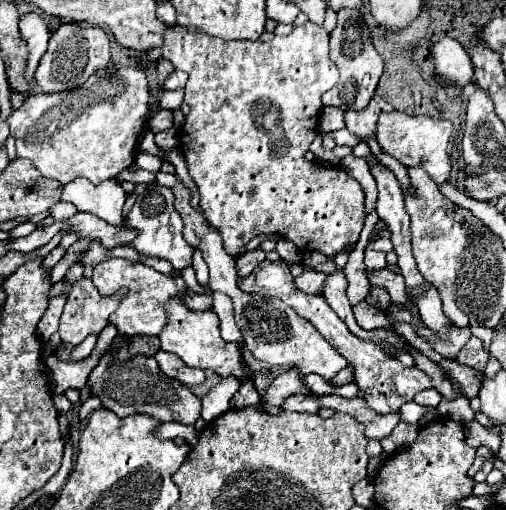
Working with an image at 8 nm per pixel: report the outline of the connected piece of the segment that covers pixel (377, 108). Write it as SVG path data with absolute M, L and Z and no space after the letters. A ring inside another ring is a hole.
M373 95L367 109L363 109L363 111L345 111L345 127L351 133L355 133L361 141L365 141L367 137L375 137L377 117L385 111L393 111L393 107L385 99L381 99L379 95Z

